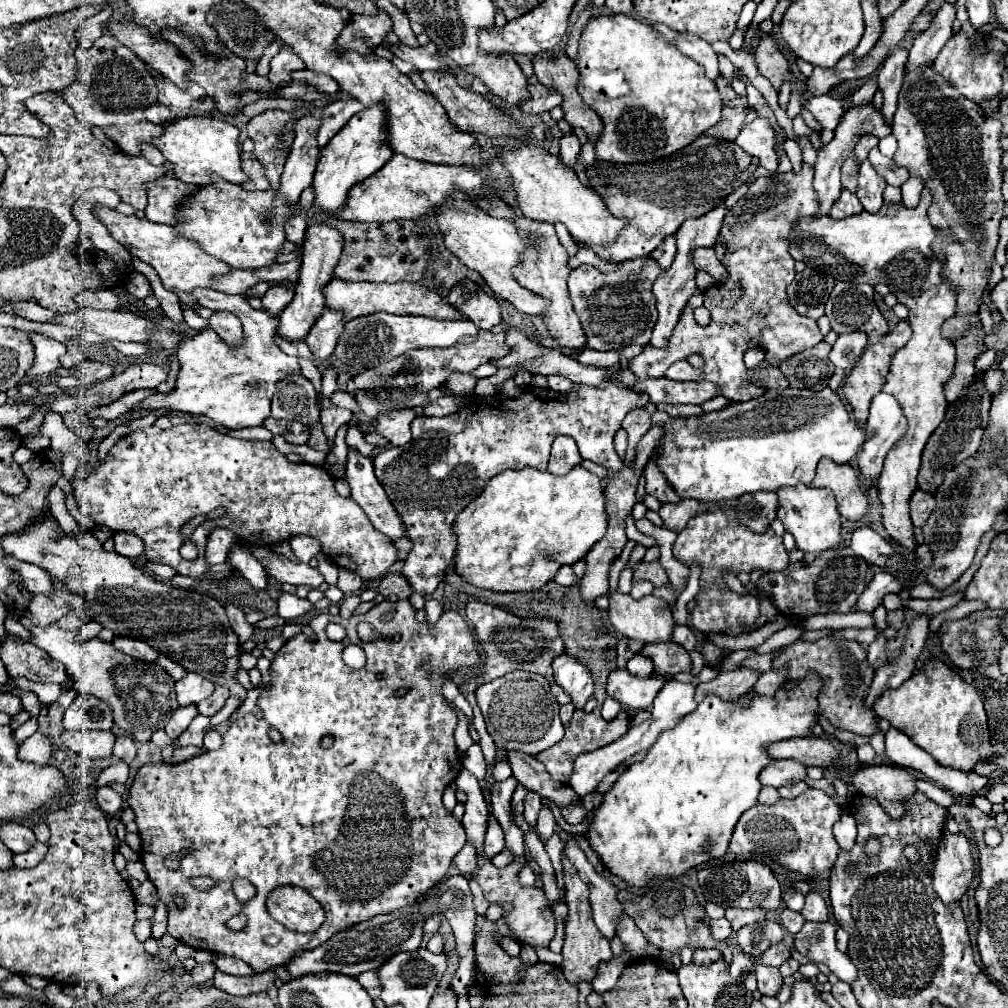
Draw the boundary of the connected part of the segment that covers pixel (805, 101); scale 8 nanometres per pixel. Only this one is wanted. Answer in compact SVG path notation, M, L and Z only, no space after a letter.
M826 94L814 98L802 98L802 106L814 114L814 118L822 124L822 128L832 132L840 124L842 116L848 112L848 108L840 100Z

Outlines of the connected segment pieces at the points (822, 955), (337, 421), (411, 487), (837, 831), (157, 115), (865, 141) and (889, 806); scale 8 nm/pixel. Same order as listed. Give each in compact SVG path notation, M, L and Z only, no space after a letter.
M806 922L794 936L794 948L812 962L822 962L840 980L852 984L856 980L856 966L836 948L834 924L830 922Z
M330 406L330 408L324 408L320 410L320 424L324 428L324 434L326 434L326 440L328 440L328 448L332 450L334 448L334 436L336 436L336 430L350 422L350 410L344 410L344 408L338 408L338 406Z
M606 380L600 386L580 384L570 392L528 386L516 398L508 398L502 392L494 396L472 394L464 398L464 408L454 414L442 418L416 418L412 424L412 440L406 446L386 448L374 458L376 478L402 518L406 538L412 542L412 550L400 568L412 592L432 594L444 580L456 550L452 524L470 500L480 496L490 478L508 468L522 470L530 466L544 472L550 446L560 434L574 436L584 460L592 460L608 472L618 472L624 462L614 450L614 434L622 426L624 416L646 402L648 396L638 394L624 382Z
M844 812L840 820L834 824L834 836L842 850L850 850L856 840L856 822L852 820L852 814Z
M152 104L146 110L146 116L154 124L168 124L170 122L170 110L166 106L162 106L162 104Z
M864 134L864 136L858 140L856 148L854 148L856 160L858 160L858 162L864 162L864 160L868 158L868 152L870 152L874 146L878 146L878 138L872 136L872 134Z
M864 766L856 768L852 786L876 798L892 818L900 818L904 814L902 798L912 796L916 792L914 776L900 766Z

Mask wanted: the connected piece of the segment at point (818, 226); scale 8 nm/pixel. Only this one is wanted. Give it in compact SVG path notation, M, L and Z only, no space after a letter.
M922 190L920 204L916 208L906 208L902 202L884 202L876 214L862 210L860 214L846 216L842 220L834 220L830 216L804 216L794 224L788 236L790 254L794 260L804 262L808 268L828 272L834 280L842 282L872 286L886 282L898 302L910 308L908 322L914 334L910 342L892 358L892 366L882 388L882 392L892 394L902 406L902 412L908 420L908 430L904 438L892 446L892 452L888 452L878 482L884 528L888 536L906 550L916 548L908 502L916 490L920 454L930 434L944 420L948 408L944 384L952 378L956 366L954 346L948 344L948 340L944 340L940 334L942 324L956 312L956 292L952 292L948 280L942 280L942 262L936 260L930 250L930 244L936 236L936 230L926 214L930 204L930 192Z

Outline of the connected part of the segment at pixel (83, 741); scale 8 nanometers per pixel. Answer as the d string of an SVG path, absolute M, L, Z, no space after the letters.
M98 730L62 732L62 742L72 752L76 752L84 758L106 758L106 756L112 756L116 734L112 734L112 730L108 730L106 734L100 734Z

